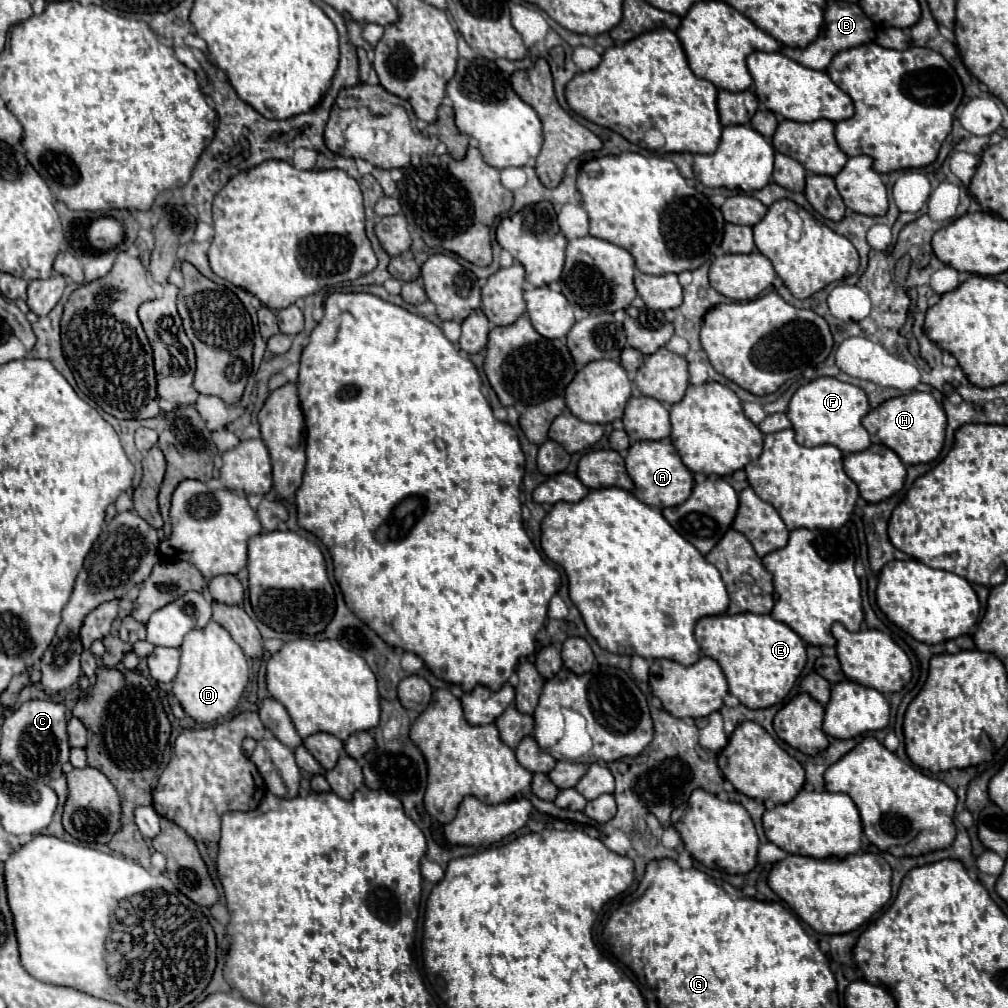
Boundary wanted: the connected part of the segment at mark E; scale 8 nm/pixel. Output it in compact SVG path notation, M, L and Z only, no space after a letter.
M719 614L705 616L695 626L695 640L705 656L717 660L729 682L729 692L747 708L769 708L787 698L805 668L803 640L771 614Z

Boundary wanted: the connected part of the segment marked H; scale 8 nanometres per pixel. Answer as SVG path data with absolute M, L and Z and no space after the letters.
M911 392L907 396L891 398L875 410L871 410L863 418L863 426L881 444L887 444L887 448L891 448L905 464L921 464L933 462L939 456L945 442L947 416L931 394Z

